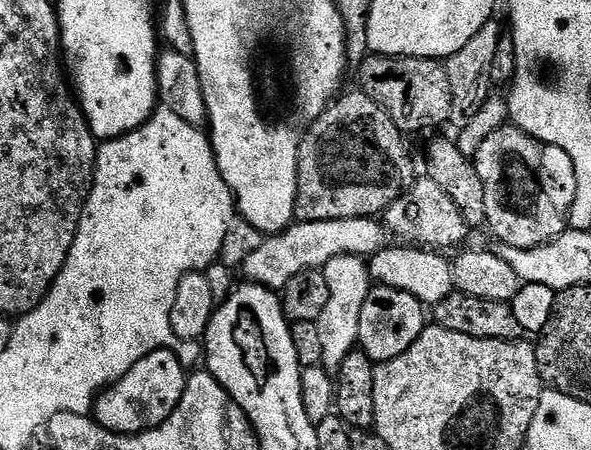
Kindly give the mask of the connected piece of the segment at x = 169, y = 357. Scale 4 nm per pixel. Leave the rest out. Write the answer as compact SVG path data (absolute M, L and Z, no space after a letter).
M173 351L151 352L96 399L95 420L104 430L116 434L141 434L145 430L154 430L179 404L186 377L186 367L181 365Z

